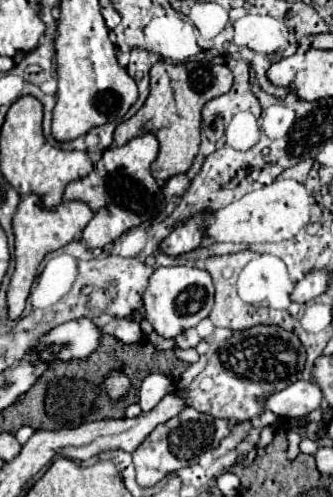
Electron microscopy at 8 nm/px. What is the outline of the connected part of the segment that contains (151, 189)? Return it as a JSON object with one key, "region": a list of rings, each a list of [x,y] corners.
{"region":[[[142,134],[132,138],[124,146],[108,148],[102,158],[96,162],[94,170],[76,182],[70,182],[64,190],[66,200],[80,200],[86,202],[94,218],[84,228],[84,242],[90,250],[102,248],[116,238],[120,238],[126,230],[140,226],[142,222],[154,220],[164,210],[164,196],[160,186],[150,174],[150,164],[156,160],[158,154],[158,140],[154,134]]]}

